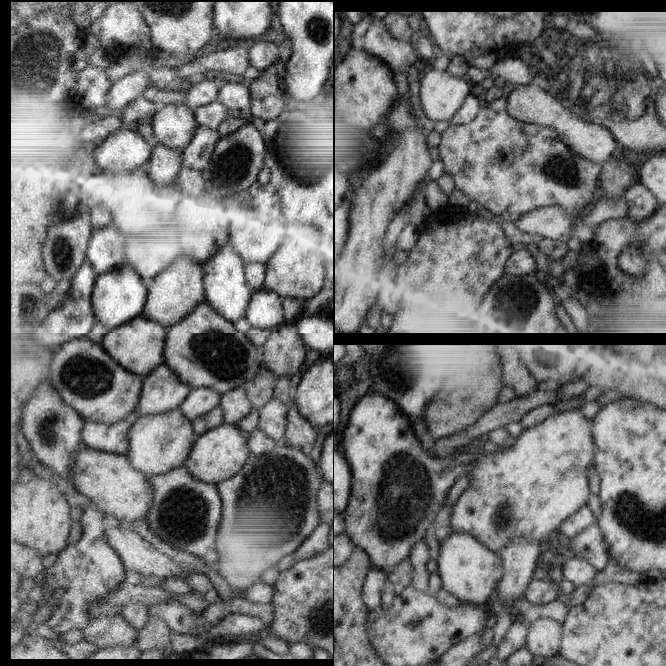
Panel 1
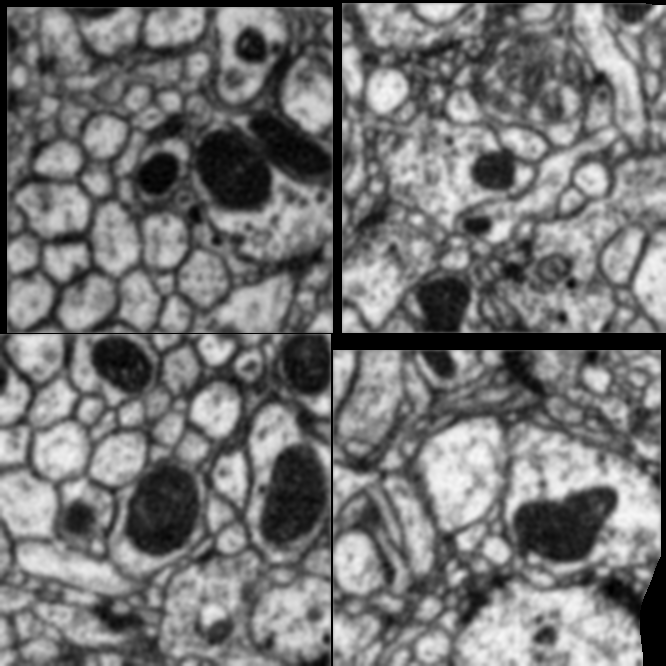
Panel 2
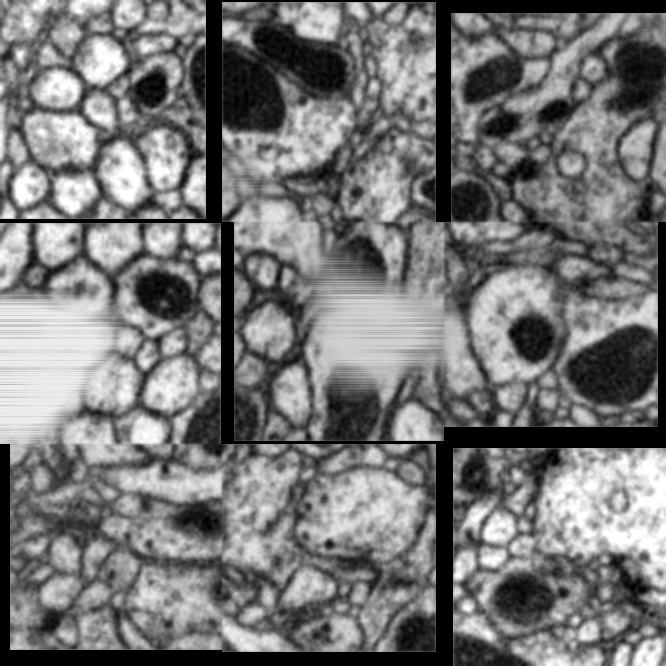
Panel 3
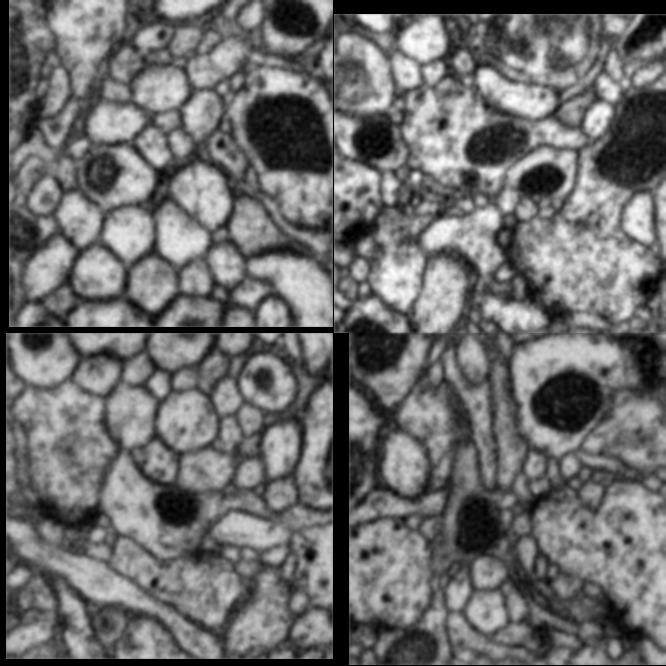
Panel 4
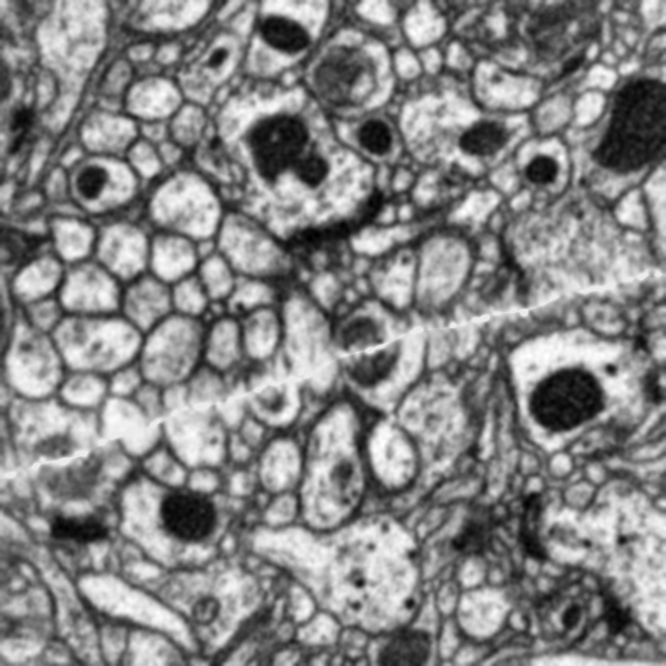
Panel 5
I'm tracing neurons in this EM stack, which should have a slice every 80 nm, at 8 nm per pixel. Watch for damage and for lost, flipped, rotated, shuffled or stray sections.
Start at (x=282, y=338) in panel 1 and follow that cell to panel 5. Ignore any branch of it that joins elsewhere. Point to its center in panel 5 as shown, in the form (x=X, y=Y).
(x=225, y=347)

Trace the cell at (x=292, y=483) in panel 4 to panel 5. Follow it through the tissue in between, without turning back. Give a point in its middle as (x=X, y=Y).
(x=284, y=509)

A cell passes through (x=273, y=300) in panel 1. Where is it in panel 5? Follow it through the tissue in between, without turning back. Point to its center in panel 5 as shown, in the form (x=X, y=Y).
(x=217, y=275)

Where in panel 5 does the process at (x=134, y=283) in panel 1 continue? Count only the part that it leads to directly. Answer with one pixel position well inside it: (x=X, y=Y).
(x=88, y=289)

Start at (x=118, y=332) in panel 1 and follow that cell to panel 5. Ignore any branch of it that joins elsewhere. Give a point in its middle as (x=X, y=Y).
(x=107, y=344)

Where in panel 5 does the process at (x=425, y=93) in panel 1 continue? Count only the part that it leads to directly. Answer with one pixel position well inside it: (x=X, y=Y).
(x=425, y=26)

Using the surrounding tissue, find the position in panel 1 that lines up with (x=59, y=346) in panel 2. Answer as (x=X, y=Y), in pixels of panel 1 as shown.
(x=163, y=343)

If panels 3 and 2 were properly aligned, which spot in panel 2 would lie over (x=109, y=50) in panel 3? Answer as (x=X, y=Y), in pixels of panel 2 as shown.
(x=121, y=133)

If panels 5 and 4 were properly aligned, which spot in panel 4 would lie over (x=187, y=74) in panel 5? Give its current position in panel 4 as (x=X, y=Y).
(x=203, y=65)

